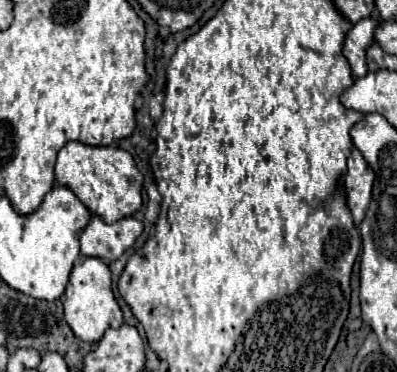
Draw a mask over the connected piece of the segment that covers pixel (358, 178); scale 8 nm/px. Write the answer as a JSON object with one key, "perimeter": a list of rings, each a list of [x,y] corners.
{"perimeter":[[[352,149],[348,157],[348,173],[344,177],[346,193],[348,193],[348,207],[354,215],[356,227],[360,227],[366,207],[372,197],[372,183],[374,183],[374,173],[370,165],[366,165],[366,159],[358,149]]]}

